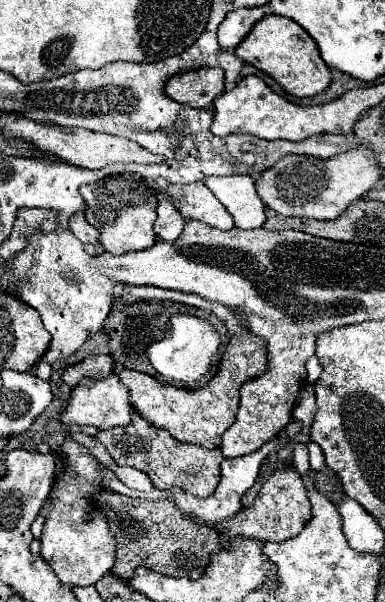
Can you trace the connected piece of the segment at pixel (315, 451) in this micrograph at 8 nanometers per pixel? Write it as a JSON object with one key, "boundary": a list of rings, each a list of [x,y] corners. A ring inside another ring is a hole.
{"boundary":[[[307,442],[307,448],[309,448],[309,464],[311,464],[311,468],[313,468],[313,470],[327,470],[325,456],[323,456],[319,444]]]}

